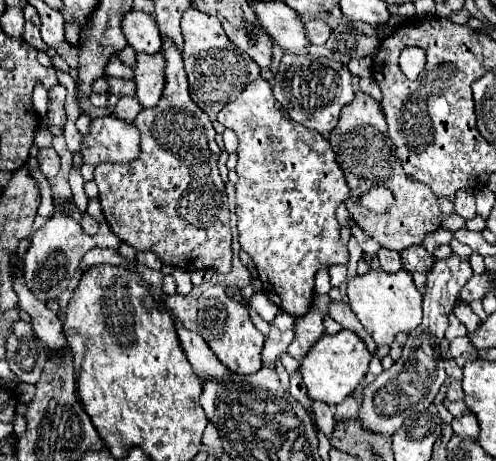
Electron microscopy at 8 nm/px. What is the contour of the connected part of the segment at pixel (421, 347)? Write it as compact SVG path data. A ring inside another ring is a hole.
M451 255L447 259L436 260L435 265L427 275L427 293L423 297L423 323L417 331L409 333L409 339L403 347L403 355L395 361L387 371L375 377L371 385L363 389L363 405L359 409L359 419L365 429L375 433L393 435L395 429L403 425L403 421L415 413L425 411L439 393L439 387L445 381L445 367L441 359L441 339L447 329L447 317L458 300L459 289L471 277L471 267L467 259Z

